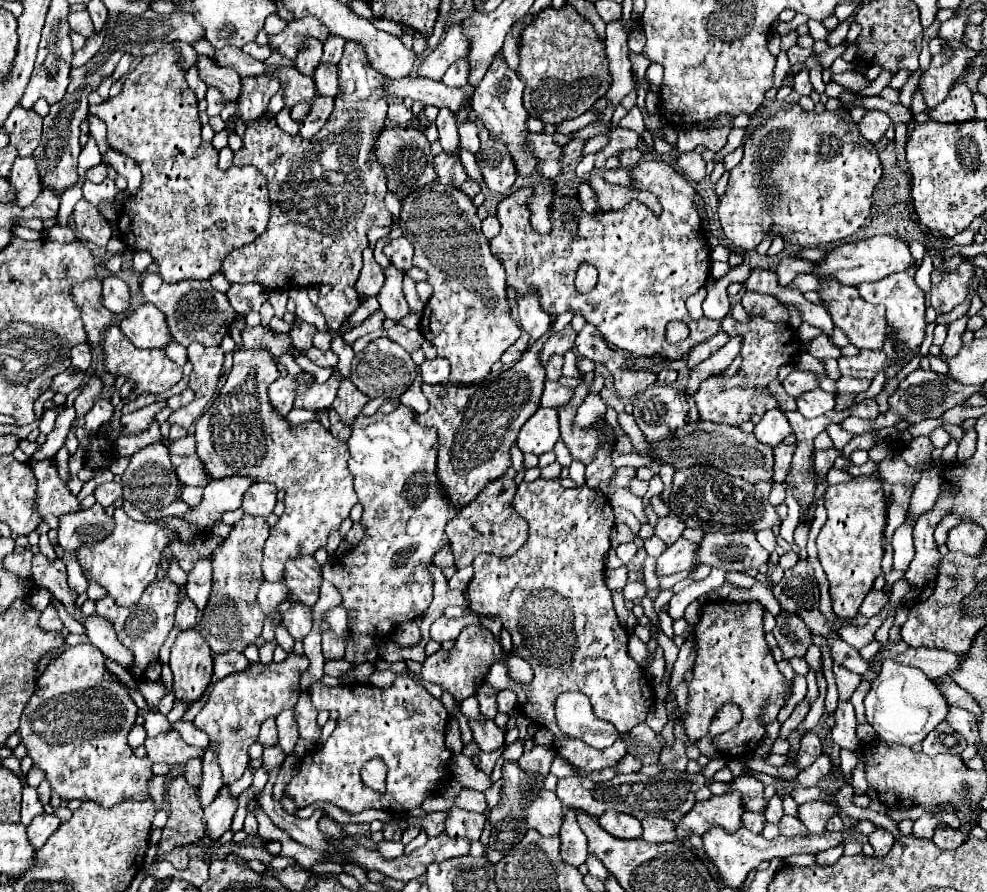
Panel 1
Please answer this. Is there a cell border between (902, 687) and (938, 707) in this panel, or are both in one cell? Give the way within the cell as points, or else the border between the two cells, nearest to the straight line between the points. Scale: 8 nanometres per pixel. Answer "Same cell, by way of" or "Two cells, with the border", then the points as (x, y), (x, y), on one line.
Same cell, by way of (921, 698)

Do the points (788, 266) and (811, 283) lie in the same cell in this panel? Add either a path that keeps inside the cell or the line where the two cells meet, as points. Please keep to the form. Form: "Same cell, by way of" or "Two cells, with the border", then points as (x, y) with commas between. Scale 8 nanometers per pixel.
Two cells, with the border (786, 287), (797, 275), (800, 275), (801, 273), (811, 273)

